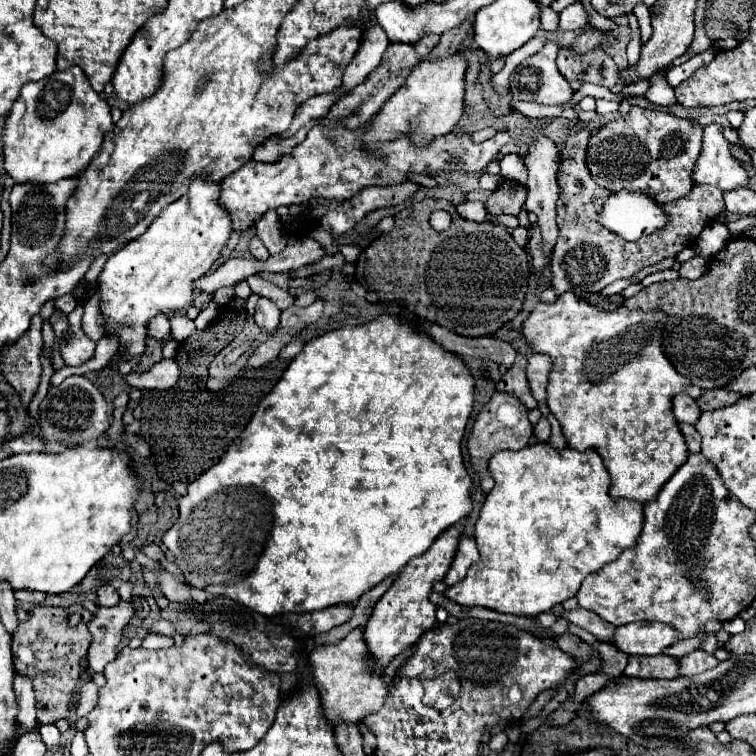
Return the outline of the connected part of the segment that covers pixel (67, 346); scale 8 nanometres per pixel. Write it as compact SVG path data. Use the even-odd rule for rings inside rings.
M75 307L73 313L67 315L69 319L69 331L61 341L61 359L65 361L65 365L81 365L87 359L93 357L95 353L95 341L91 341L83 329L81 329L81 315L83 315L83 307Z

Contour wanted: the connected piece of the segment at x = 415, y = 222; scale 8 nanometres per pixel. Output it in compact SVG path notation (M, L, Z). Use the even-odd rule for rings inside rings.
M423 199L411 209L401 211L395 217L395 229L373 239L355 261L355 281L379 295L379 303L397 303L407 307L421 321L437 323L457 335L485 337L495 333L503 323L511 321L525 299L529 275L529 255L521 249L505 227L495 223L475 223L457 215L455 205L445 199ZM437 209L451 213L451 227L447 231L435 231L429 225L429 215Z

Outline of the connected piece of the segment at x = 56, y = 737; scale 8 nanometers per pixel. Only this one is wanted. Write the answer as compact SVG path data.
M39 725L37 731L41 733L41 737L49 749L57 749L61 745L61 733L55 725Z

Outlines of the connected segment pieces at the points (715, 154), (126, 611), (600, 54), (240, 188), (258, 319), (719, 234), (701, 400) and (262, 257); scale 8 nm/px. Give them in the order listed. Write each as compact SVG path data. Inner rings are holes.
M713 123L705 127L703 151L693 167L693 183L715 185L721 191L731 191L735 187L747 187L747 171L729 153L729 143L721 133L721 125Z
M119 601L119 605L115 607L99 607L93 619L87 623L89 633L93 637L87 651L87 659L89 667L95 673L101 673L105 665L117 657L115 647L121 641L123 629L133 617L133 613L135 613L133 603Z
M561 47L557 57L559 73L567 81L583 81L595 83L603 87L613 87L617 83L619 69L613 59L605 51L591 51L587 55L573 55L565 47Z
M319 123L307 133L307 139L299 143L289 155L283 155L279 163L249 161L245 163L245 167L225 177L221 181L219 205L225 211L229 211L233 231L237 233L249 231L257 219L261 219L267 211L275 211L281 205L303 205L309 199L345 201L365 187L403 183L407 181L407 173L427 173L427 175L435 175L439 171L477 173L485 169L489 161L493 161L493 155L499 153L499 149L505 143L509 143L507 135L495 135L479 145L471 143L469 135L459 135L459 137L443 135L427 147L413 147L413 143L409 143L407 137L401 137L401 139L383 143L381 151L385 153L385 159L377 159L375 155L369 155L369 151L365 151L359 145L365 129L367 127L361 127L357 131L347 131L341 123L335 123L333 135L337 137L331 143L323 133L323 123ZM449 157L461 159L463 165L459 167L449 165Z
M261 297L257 301L257 305L255 305L255 323L261 325L261 329L265 333L273 333L277 329L279 315L281 315L281 311L273 301L269 301L265 297Z
M715 221L709 227L705 227L705 231L701 231L699 239L695 241L695 253L703 259L711 259L717 255L717 251L721 251L725 247L725 243L729 241L729 231L723 223Z
M713 389L713 391L703 391L701 397L697 397L697 405L701 407L701 411L713 411L713 409L721 409L727 405L733 405L741 395L735 395L727 389Z
M253 237L253 239L251 239L249 251L251 251L251 255L253 255L255 259L259 259L259 261L267 261L267 259L269 259L269 251L267 251L265 245L259 241L259 237Z

